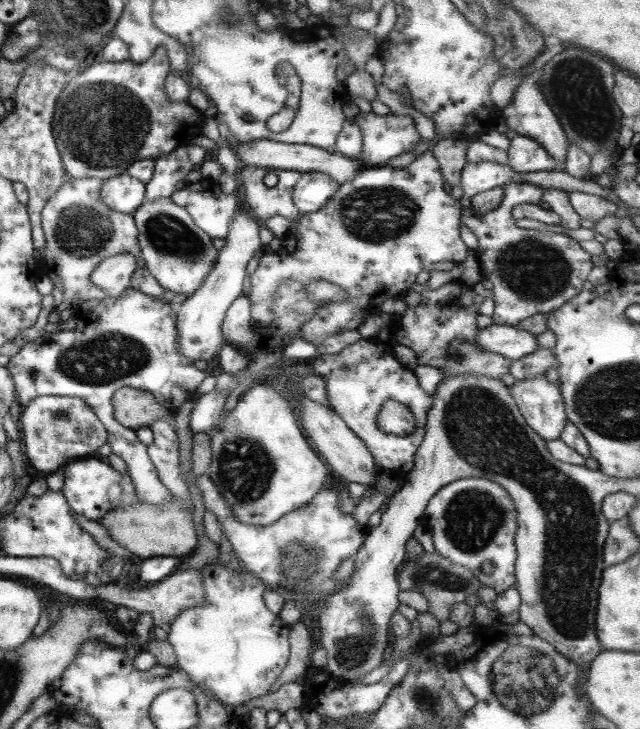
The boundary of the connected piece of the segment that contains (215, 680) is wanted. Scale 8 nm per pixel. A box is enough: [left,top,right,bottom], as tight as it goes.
[166,565,290,708]

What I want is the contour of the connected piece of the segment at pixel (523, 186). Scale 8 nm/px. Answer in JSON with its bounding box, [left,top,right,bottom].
[460,182,593,327]

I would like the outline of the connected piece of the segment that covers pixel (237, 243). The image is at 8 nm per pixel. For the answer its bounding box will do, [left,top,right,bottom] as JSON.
[175,211,262,361]

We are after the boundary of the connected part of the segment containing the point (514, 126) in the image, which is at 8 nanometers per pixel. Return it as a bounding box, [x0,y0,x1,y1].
[501,70,567,170]

